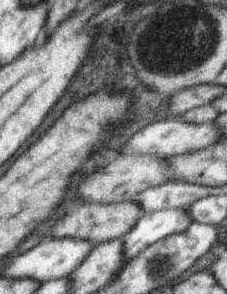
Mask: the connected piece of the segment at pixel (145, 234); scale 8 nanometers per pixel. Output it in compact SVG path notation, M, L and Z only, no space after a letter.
M185 208L143 214L133 229L123 236L125 264L121 268L125 268L137 254L143 253L143 250L155 242L185 232L191 224L191 216L187 214Z

